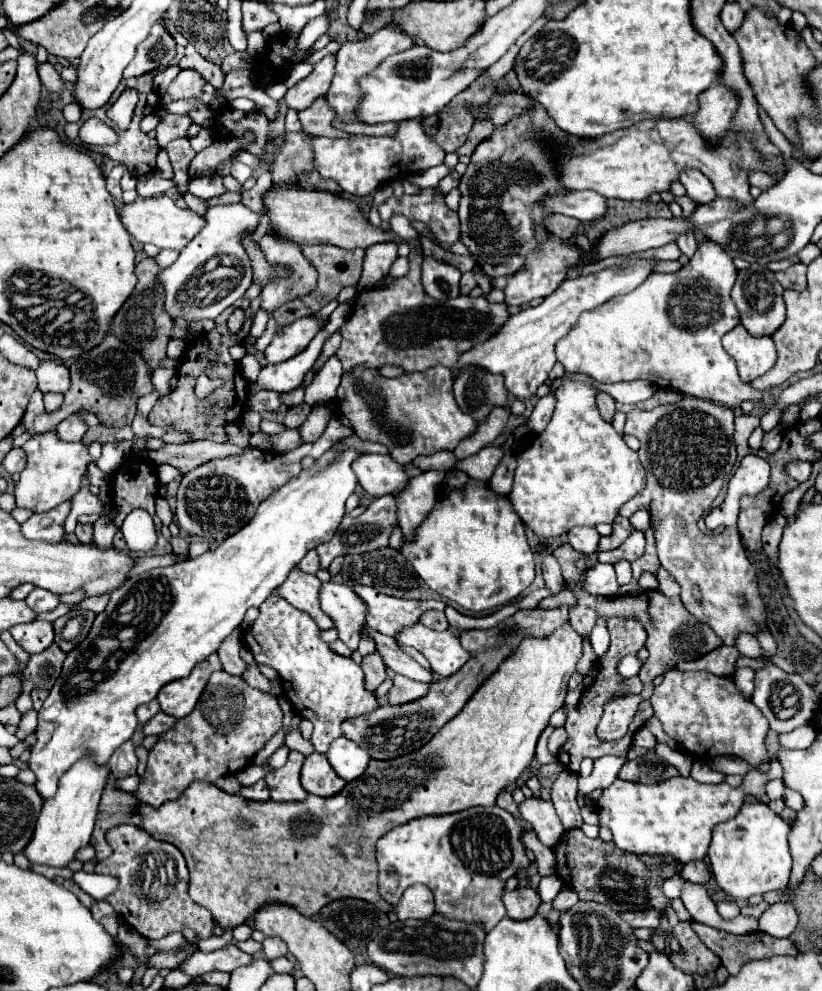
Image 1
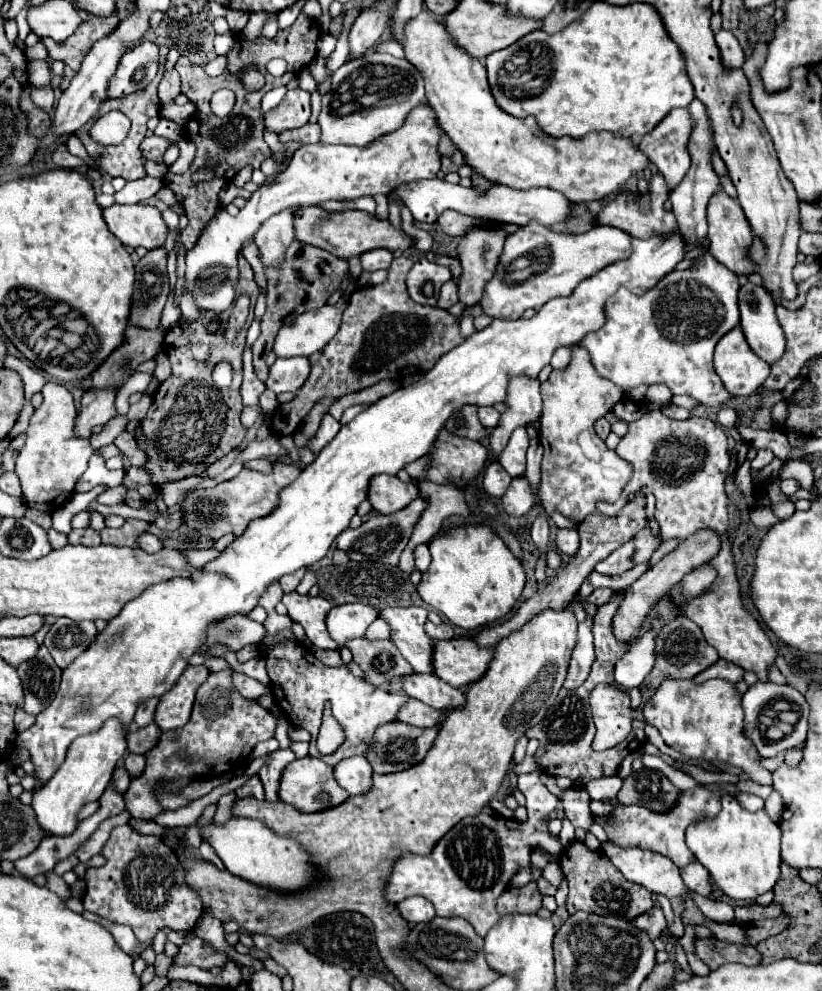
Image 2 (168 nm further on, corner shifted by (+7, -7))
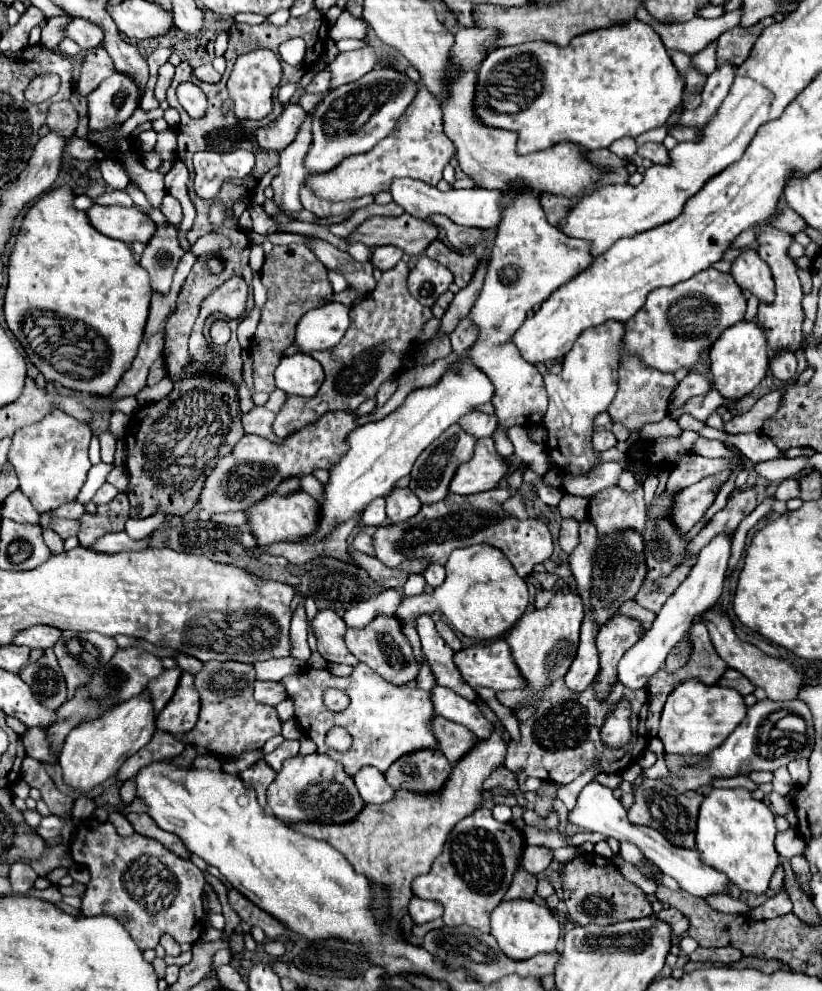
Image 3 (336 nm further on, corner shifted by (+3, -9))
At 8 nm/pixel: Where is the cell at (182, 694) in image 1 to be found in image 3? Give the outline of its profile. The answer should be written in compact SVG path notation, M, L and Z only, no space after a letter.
M189 671L181 673L175 695L157 715L157 729L173 735L183 735L195 727L199 715L199 693L195 689L193 679L195 679L193 673Z

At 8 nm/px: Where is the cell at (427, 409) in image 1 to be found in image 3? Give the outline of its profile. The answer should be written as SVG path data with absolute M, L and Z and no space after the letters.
M491 437L477 439L473 457L457 467L449 483L449 493L473 495L489 491L497 487L497 483L505 473L507 473L505 457L501 457L495 451L493 439Z

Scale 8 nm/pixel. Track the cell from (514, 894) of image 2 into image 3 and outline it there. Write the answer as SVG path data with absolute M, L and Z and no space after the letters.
M519 867L519 871L513 877L513 883L509 887L509 891L505 893L505 901L513 901L513 899L531 899L537 891L537 879L533 875L529 875L523 867Z

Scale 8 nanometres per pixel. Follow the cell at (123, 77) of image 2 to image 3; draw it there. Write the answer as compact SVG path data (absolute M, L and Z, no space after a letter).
M113 73L89 93L89 129L105 129L111 123L127 121L137 109L141 91L137 81L125 73Z

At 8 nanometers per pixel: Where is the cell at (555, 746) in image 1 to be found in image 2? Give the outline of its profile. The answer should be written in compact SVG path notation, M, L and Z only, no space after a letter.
M541 771L518 776L517 788L526 797L529 823L511 825L507 819L497 817L491 809L483 809L475 817L461 819L437 843L431 855L421 857L407 853L401 857L401 861L393 867L385 897L391 903L399 903L411 895L423 895L433 903L439 917L463 917L481 937L485 937L487 931L499 921L495 911L497 897L507 889L517 869L529 865L533 845L543 845L549 853L559 853L563 849L559 837L549 835L547 823L543 821L545 815L553 813L559 797L547 791L547 787L539 781L539 773Z

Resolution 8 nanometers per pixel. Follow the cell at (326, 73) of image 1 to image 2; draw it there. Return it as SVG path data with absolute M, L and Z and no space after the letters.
M303 89L287 91L279 107L265 115L265 129L273 133L283 133L289 129L303 127L311 117L311 95Z

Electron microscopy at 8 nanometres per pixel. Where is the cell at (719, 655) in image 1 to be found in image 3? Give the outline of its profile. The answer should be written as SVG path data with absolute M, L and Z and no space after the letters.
M727 669L717 683L723 685L723 687L737 689L741 695L749 695L749 693L753 693L753 689L755 689L755 685L753 685L743 673L739 673L739 671L735 671L735 669Z

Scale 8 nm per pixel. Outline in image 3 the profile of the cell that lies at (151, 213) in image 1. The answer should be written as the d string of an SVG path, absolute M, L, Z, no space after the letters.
M93 205L87 209L91 225L111 239L121 239L123 243L131 245L135 241L147 243L157 231L157 225L151 217L137 207L105 207Z

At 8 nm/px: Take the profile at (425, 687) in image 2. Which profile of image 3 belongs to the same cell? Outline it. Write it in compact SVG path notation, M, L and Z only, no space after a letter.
M435 685L431 689L431 703L433 703L437 715L465 725L479 739L489 737L493 731L493 725L481 715L481 711L477 709L477 705L473 701L457 695L455 691L449 691L447 687Z

